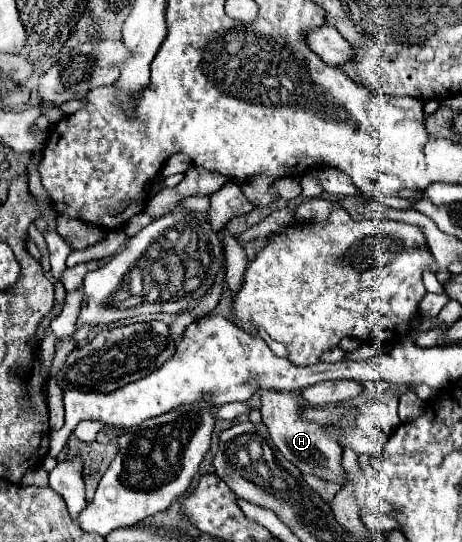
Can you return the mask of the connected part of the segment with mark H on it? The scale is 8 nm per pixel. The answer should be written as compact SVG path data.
M261 389L259 393L261 393L263 423L269 429L273 445L283 453L283 457L291 461L295 467L299 467L299 471L303 473L309 473L327 481L345 483L345 471L341 469L341 453L343 453L341 445L335 439L327 437L327 433L319 423L313 423L301 417L301 403L293 395L277 389Z

